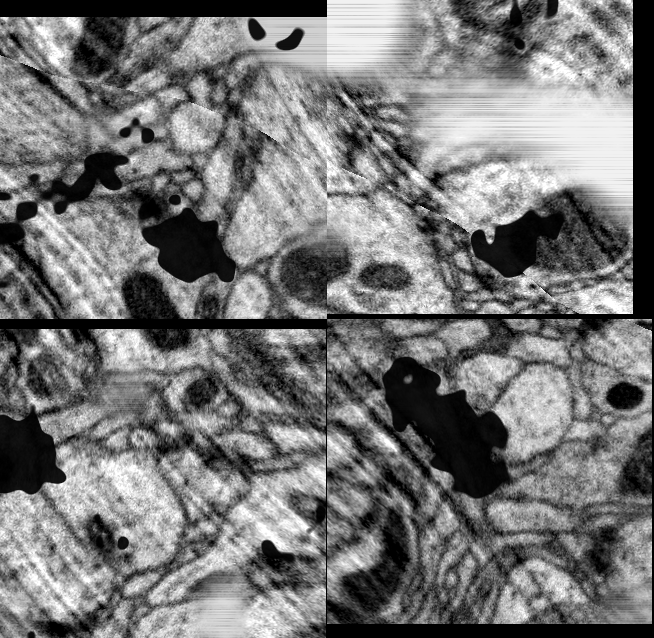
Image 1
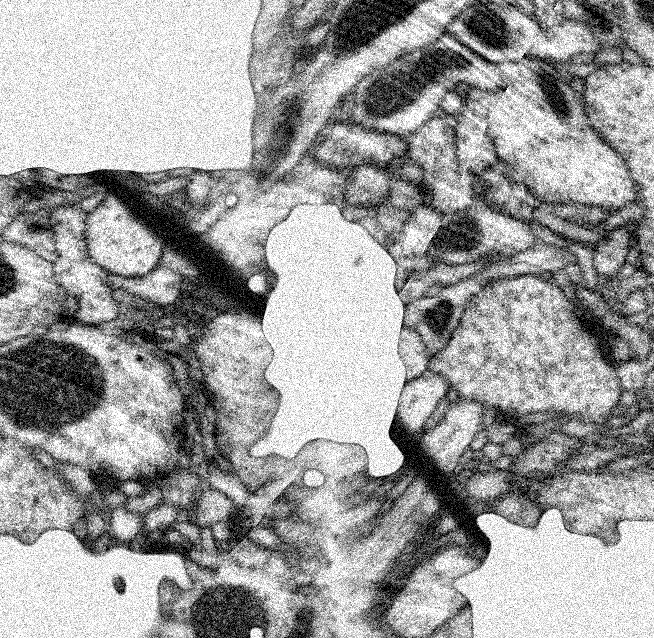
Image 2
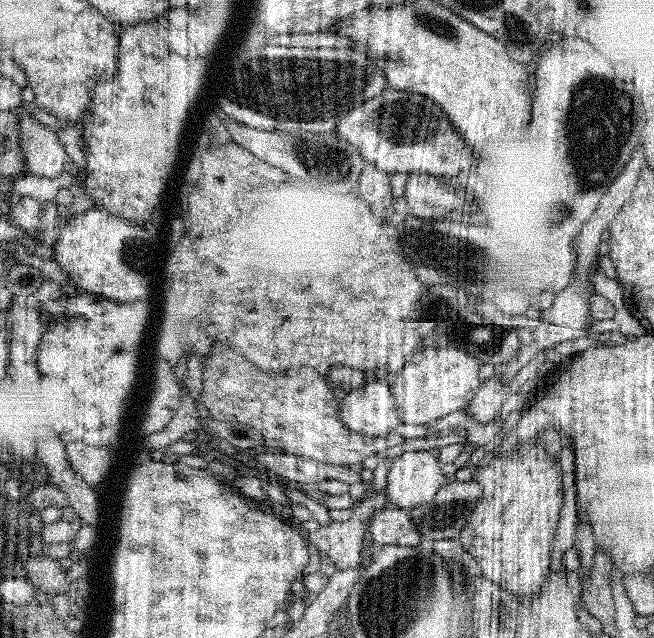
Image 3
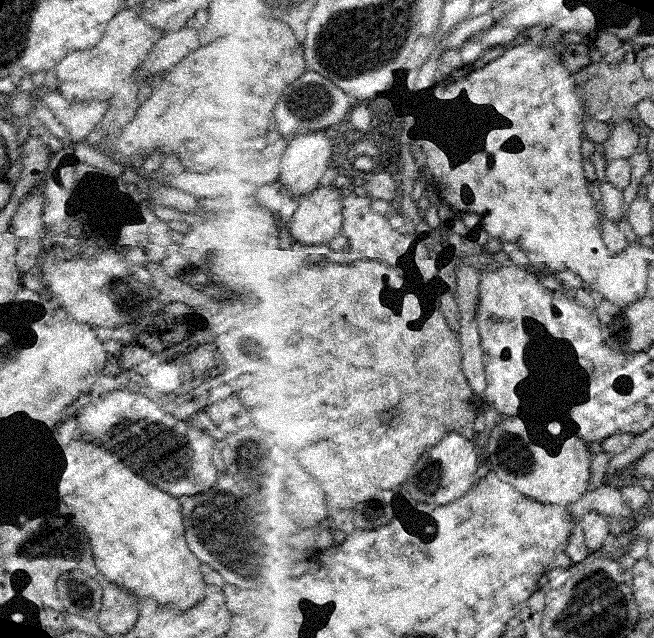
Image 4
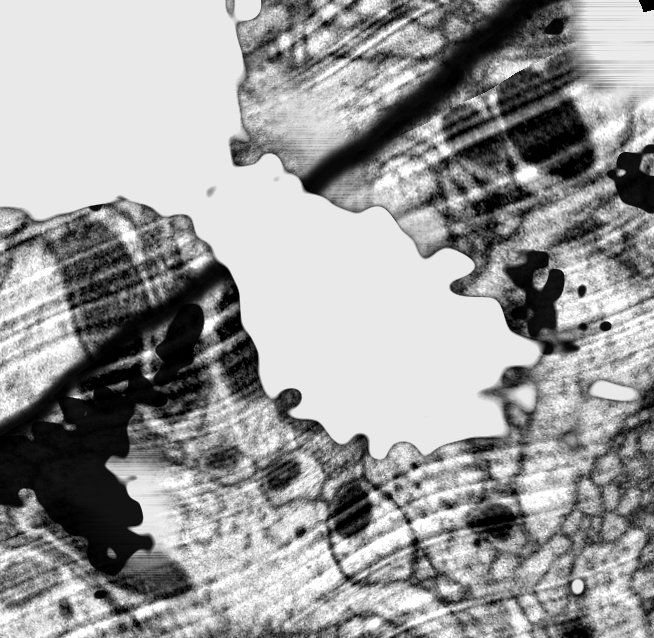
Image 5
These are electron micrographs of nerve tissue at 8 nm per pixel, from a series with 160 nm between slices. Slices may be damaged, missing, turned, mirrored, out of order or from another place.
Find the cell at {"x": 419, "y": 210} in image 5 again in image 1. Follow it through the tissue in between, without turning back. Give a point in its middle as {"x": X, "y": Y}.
{"x": 247, "y": 305}

